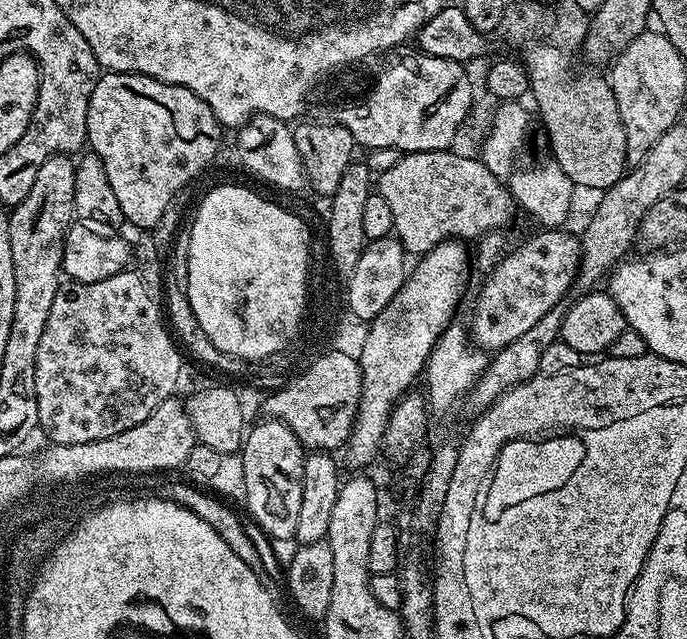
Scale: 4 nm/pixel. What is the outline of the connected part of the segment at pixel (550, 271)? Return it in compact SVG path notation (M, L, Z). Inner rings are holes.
M563 227L540 230L537 236L529 238L528 244L522 245L503 260L487 273L488 281L476 300L476 313L472 316L472 324L470 323L471 339L485 350L499 350L514 342L514 338L522 338L522 334L526 334L526 330L530 330L530 326L534 326L538 318L561 303L568 291L573 291L576 269L580 266L580 236L565 231Z

